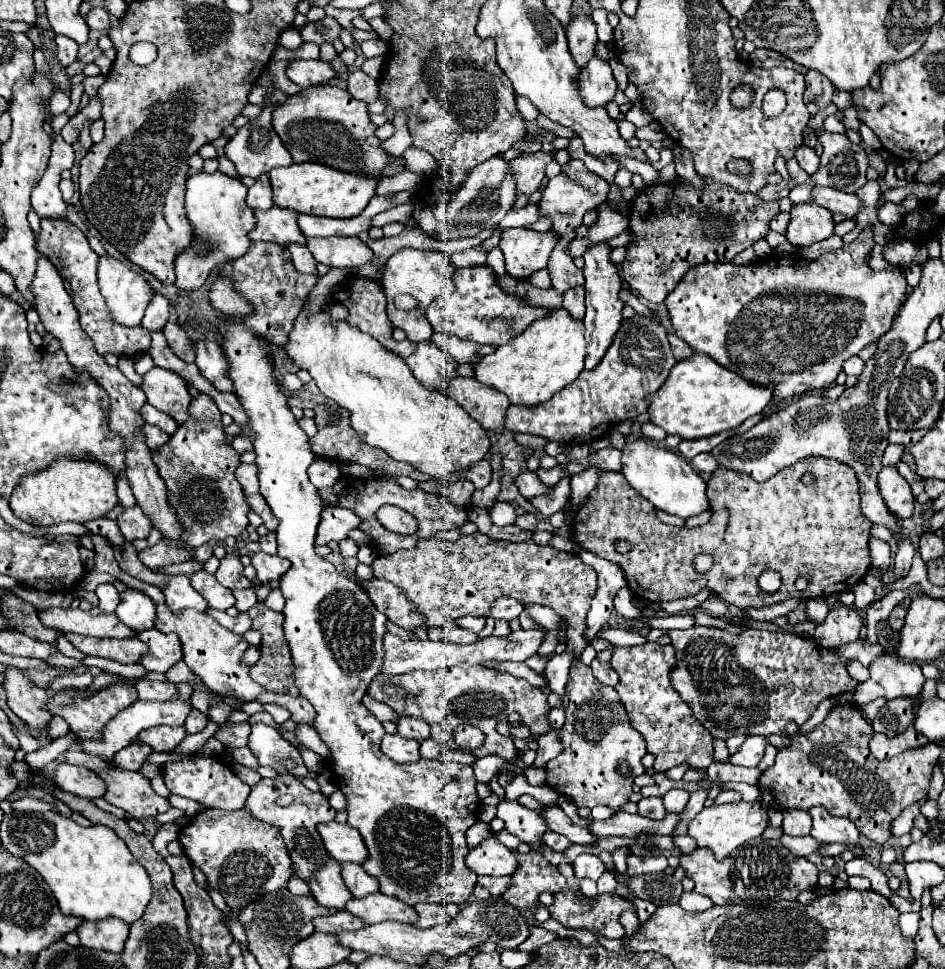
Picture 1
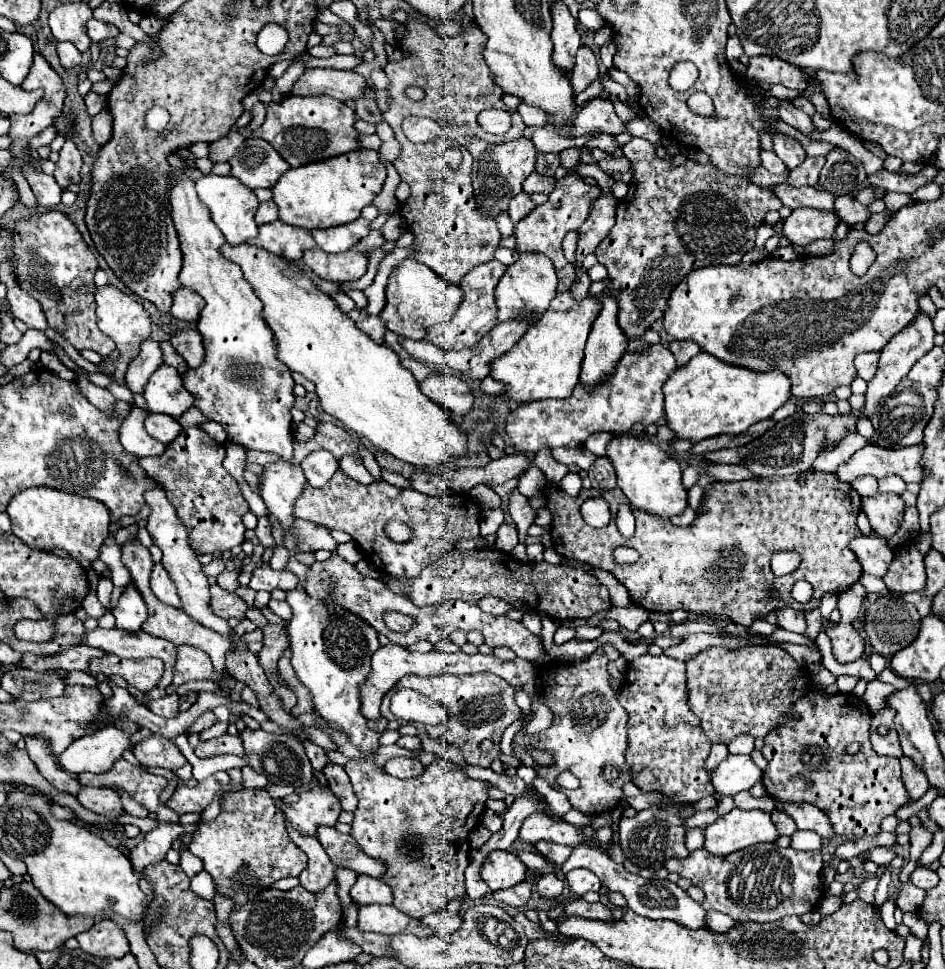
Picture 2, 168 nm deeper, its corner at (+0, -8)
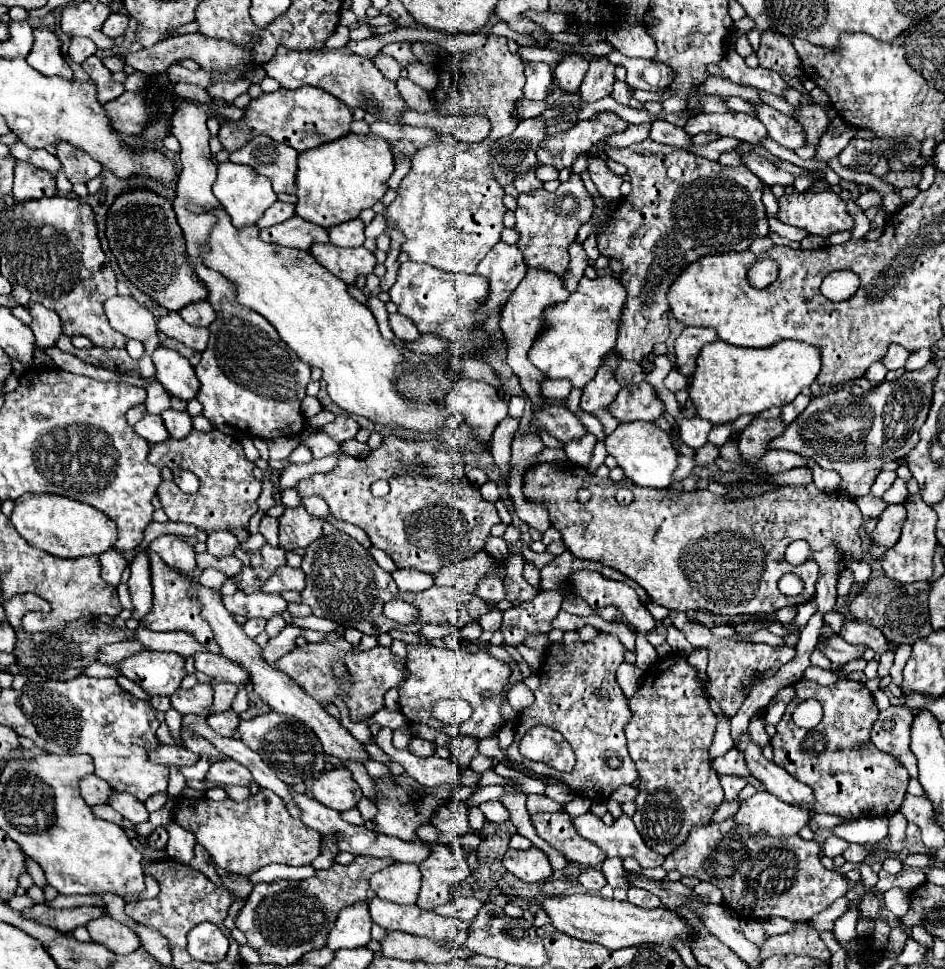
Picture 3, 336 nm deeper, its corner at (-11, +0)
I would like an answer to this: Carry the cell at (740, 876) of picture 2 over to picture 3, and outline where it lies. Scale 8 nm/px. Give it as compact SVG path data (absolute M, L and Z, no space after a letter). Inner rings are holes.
M733 819L695 827L689 841L665 857L663 869L677 869L681 875L693 875L717 885L723 891L723 905L743 919L779 915L789 921L809 921L849 889L841 873L821 863L821 845L817 841L805 841L799 835L749 835L749 831L735 827Z

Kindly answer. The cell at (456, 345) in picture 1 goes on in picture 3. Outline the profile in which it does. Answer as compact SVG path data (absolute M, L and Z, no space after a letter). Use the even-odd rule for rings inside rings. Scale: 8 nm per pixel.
M399 313L389 315L389 325L391 325L395 337L401 339L401 341L411 343L411 341L417 341L421 337L421 333L419 333L419 329L415 329L413 321L407 319L407 317L401 317Z

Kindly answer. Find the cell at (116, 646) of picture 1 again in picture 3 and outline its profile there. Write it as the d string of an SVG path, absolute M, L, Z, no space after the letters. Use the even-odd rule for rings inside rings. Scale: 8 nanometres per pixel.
M141 651L119 665L121 675L139 683L151 695L173 695L185 673L185 659L177 653Z

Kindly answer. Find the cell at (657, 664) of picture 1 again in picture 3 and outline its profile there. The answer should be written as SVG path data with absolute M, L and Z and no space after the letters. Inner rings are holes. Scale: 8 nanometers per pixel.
M669 655L659 659L643 676L643 683L629 699L633 719L625 727L629 755L639 771L639 795L635 799L637 811L633 821L643 841L657 853L669 855L679 845L683 845L695 825L707 825L715 809L723 803L723 789L719 775L711 769L709 747L715 737L717 717L709 707L709 701L703 693L703 685L697 677L697 669L681 655Z

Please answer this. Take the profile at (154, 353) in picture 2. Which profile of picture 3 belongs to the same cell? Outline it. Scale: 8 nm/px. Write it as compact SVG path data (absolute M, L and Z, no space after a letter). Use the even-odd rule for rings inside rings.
M149 379L145 391L147 391L145 405L147 405L149 413L161 413L161 411L169 409L169 393L157 379Z

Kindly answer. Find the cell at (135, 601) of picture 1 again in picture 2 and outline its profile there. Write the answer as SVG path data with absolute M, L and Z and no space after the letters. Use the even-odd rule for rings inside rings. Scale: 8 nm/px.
M126 585L122 597L118 599L118 605L114 607L112 615L116 617L116 627L124 629L124 631L140 631L142 623L148 617L148 609L146 603L142 601L142 595L138 593L138 589L134 589L134 585Z

